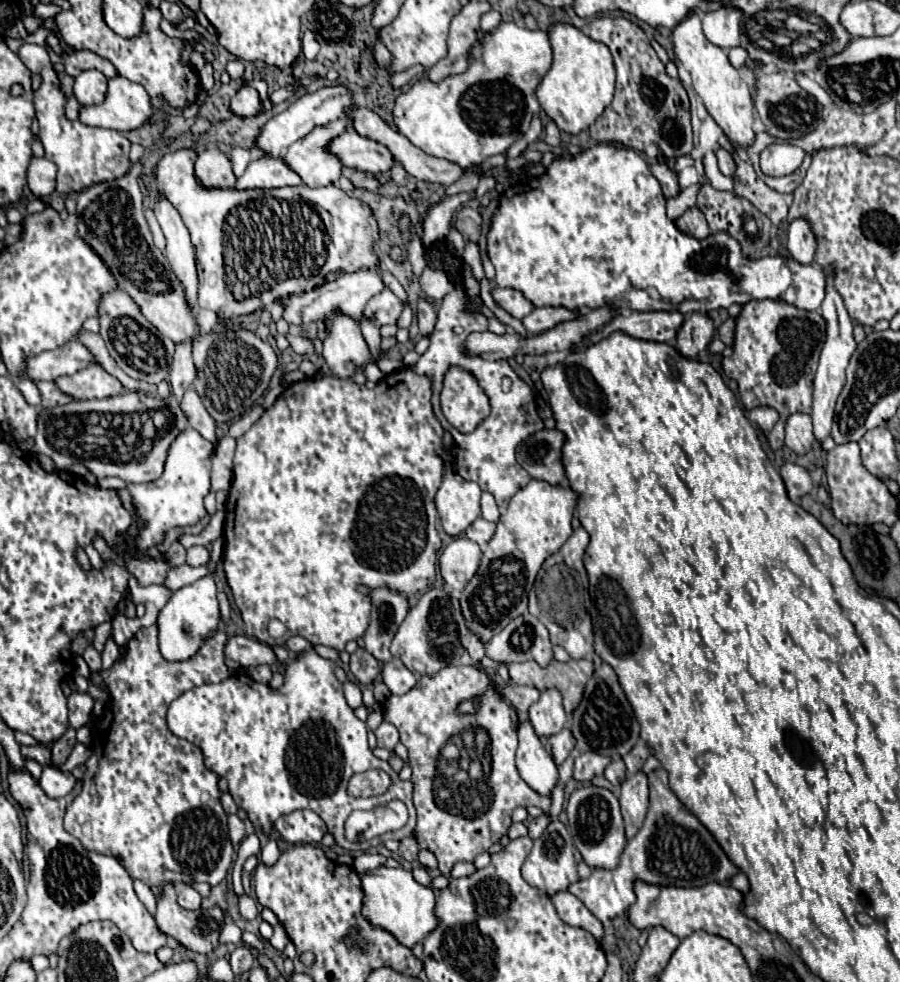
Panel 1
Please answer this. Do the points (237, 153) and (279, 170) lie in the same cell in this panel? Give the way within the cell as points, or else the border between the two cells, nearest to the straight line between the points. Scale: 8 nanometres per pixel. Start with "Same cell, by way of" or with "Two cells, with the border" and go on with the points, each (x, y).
Two cells, with the border (236, 178), (242, 177), (243, 173), (247, 170), (247, 167), (249, 166), (249, 162), (251, 161), (250, 149)

